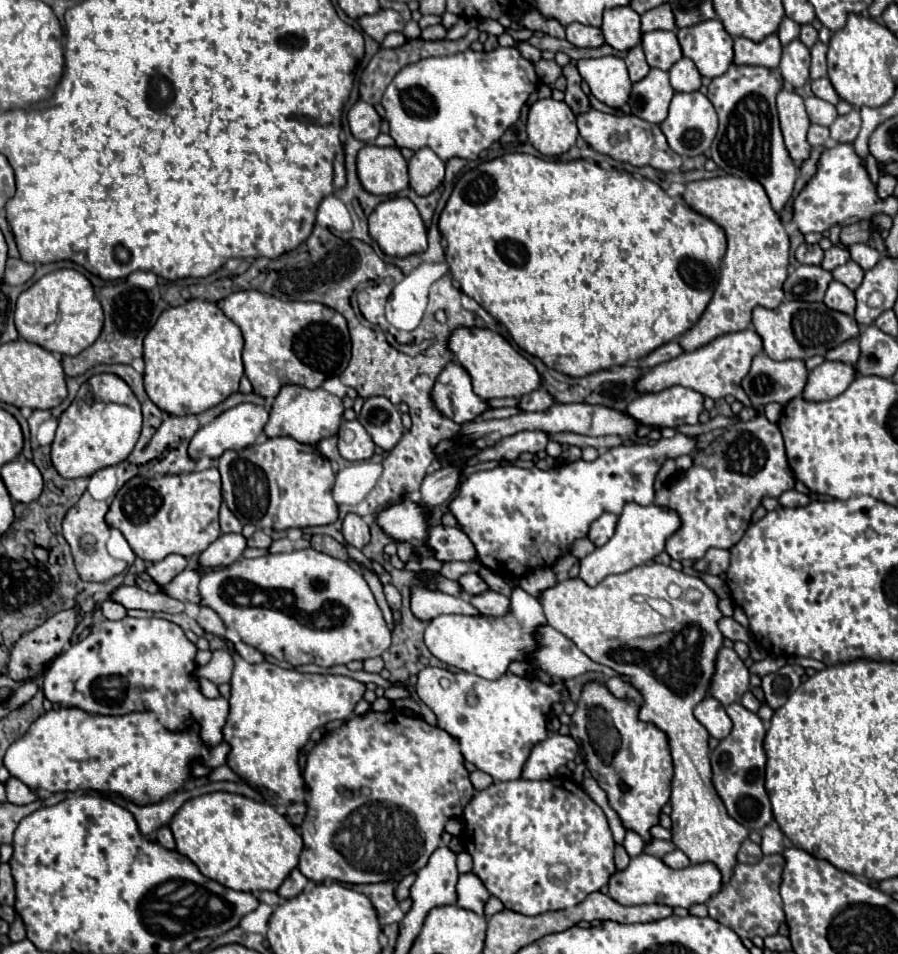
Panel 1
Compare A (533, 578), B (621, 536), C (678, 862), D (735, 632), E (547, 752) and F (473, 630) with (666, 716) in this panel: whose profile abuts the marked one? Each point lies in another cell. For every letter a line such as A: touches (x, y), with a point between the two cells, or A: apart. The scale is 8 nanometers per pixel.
A: touches (547, 588)
B: touches (611, 574)
C: touches (684, 854)
D: touches (718, 626)
E: apart
F: touches (542, 610)

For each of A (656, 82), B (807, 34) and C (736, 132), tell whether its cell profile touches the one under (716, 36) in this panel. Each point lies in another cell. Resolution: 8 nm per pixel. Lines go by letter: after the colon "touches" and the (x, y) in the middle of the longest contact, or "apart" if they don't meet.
A: apart
B: apart
C: touches (723, 72)

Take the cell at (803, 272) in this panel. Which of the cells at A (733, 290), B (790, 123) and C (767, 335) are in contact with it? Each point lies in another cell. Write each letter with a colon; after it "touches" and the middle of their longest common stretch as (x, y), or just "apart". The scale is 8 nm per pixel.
A: touches (782, 286)
B: apart
C: touches (803, 300)

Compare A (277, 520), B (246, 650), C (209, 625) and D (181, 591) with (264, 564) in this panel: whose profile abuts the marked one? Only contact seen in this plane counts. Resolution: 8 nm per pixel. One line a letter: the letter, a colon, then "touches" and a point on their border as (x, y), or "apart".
A: apart
B: touches (251, 646)
C: touches (218, 616)
D: touches (197, 587)

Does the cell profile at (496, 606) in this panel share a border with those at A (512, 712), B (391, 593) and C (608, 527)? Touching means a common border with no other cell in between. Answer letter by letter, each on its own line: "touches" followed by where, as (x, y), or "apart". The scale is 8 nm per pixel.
A: apart
B: apart
C: apart

